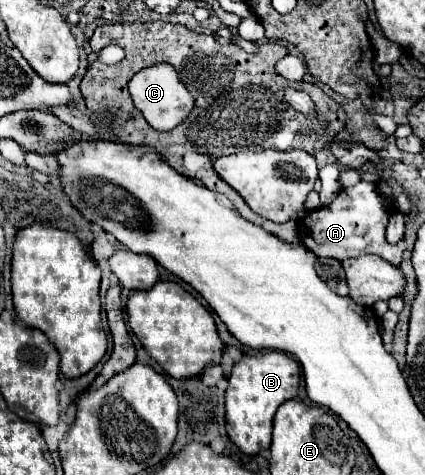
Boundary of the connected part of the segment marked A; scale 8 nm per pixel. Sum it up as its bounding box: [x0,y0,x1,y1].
[299,181,407,265]

